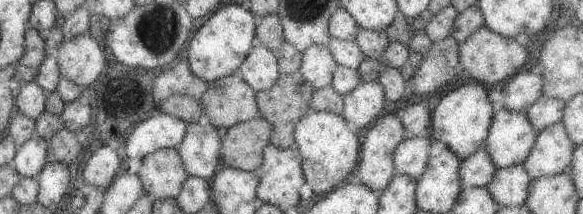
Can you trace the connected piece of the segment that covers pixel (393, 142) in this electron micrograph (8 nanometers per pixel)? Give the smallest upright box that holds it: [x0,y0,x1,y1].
[347,114,404,191]

